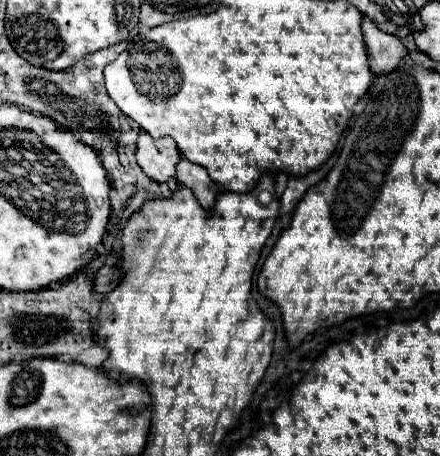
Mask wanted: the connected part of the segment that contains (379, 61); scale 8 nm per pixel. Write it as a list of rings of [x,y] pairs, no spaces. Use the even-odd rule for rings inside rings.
[[[364,17],[362,31],[364,31],[370,69],[376,75],[380,71],[394,71],[398,67],[398,61],[408,53],[408,49],[402,45],[402,41],[396,35],[380,31],[370,21],[370,17]]]

